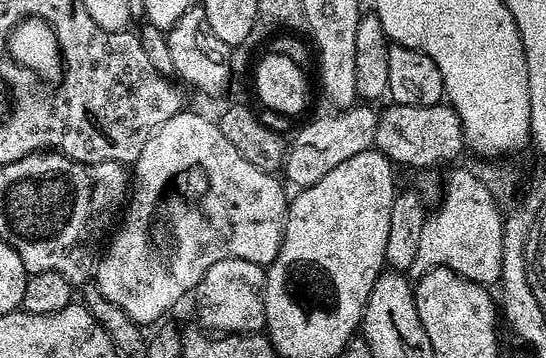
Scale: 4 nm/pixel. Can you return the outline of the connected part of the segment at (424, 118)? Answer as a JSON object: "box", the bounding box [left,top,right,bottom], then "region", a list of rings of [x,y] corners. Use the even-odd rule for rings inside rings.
{"box":[374,103,465,169],"region":[[[396,103],[381,111],[379,115],[379,127],[374,132],[374,146],[380,150],[390,161],[398,166],[411,165],[418,169],[431,169],[443,159],[453,160],[462,150],[465,149],[464,137],[462,135],[462,123],[452,106],[442,103],[431,107],[407,107]]]}

